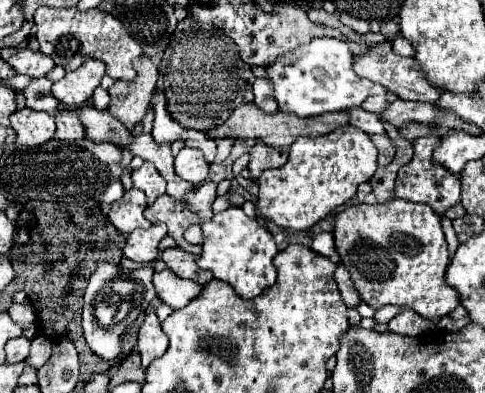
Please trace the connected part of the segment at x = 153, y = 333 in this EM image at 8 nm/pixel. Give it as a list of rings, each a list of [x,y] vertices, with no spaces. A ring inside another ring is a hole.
[[[147,309],[147,317],[139,329],[139,341],[137,341],[137,349],[143,359],[143,369],[147,369],[153,359],[157,359],[165,353],[167,343],[169,343],[169,339],[161,331],[161,323],[159,323],[155,311]]]

